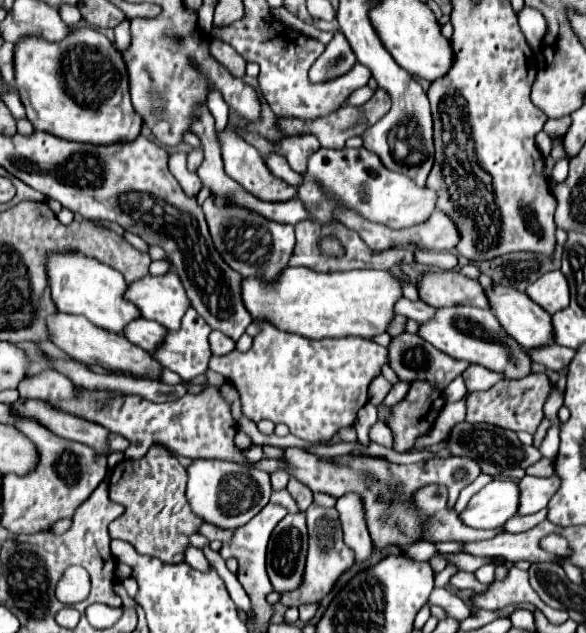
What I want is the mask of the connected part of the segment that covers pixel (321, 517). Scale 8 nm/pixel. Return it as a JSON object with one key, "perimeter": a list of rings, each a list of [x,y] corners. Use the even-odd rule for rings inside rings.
{"perimeter":[[[310,504],[310,508],[306,510],[306,518],[308,518],[308,530],[312,530],[312,540],[310,540],[310,548],[308,548],[308,558],[306,558],[304,582],[300,588],[282,594],[280,602],[286,606],[318,602],[324,594],[328,594],[332,590],[338,576],[354,564],[354,552],[352,552],[352,548],[348,548],[344,544],[342,526],[340,526],[336,508],[322,508],[318,504]]]}

